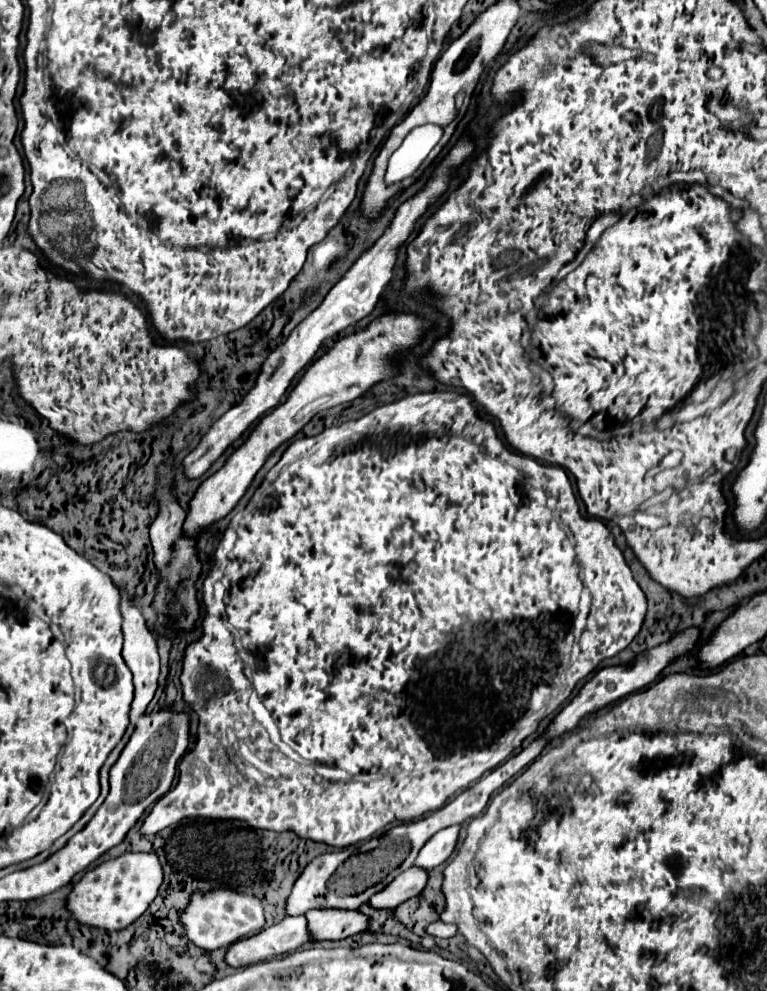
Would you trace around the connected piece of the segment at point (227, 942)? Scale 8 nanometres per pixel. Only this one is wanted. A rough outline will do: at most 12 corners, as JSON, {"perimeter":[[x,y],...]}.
{"perimeter":[[193,892],[183,934],[203,950],[229,948],[265,924],[257,896]]}

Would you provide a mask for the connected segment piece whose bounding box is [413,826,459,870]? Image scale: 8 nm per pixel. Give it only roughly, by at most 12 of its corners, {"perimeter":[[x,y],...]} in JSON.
{"perimeter":[[459,826],[445,828],[419,850],[413,866],[433,870],[451,856]]}

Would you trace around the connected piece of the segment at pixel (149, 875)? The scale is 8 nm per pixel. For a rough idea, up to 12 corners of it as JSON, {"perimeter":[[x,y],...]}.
{"perimeter":[[123,854],[89,870],[67,910],[119,932],[163,882],[155,854]]}

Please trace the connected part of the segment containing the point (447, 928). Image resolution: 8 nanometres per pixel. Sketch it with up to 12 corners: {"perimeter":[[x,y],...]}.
{"perimeter":[[431,922],[427,934],[451,938],[457,932],[453,924]]}

